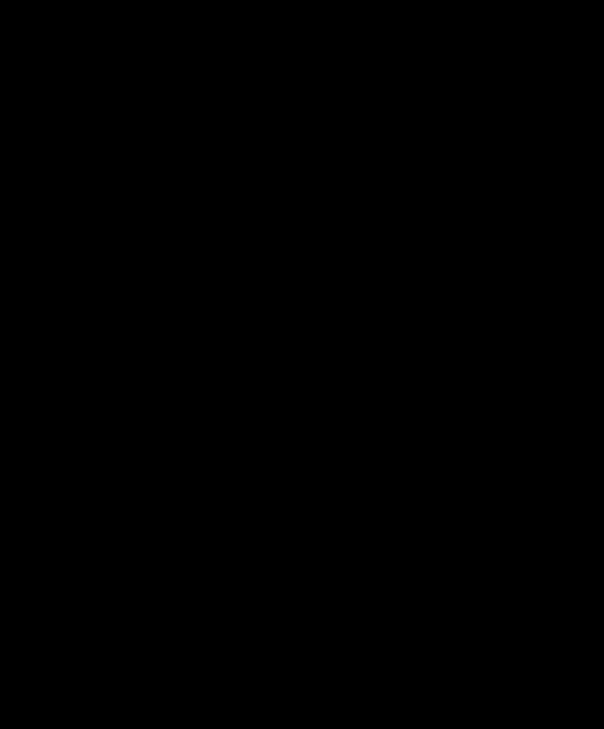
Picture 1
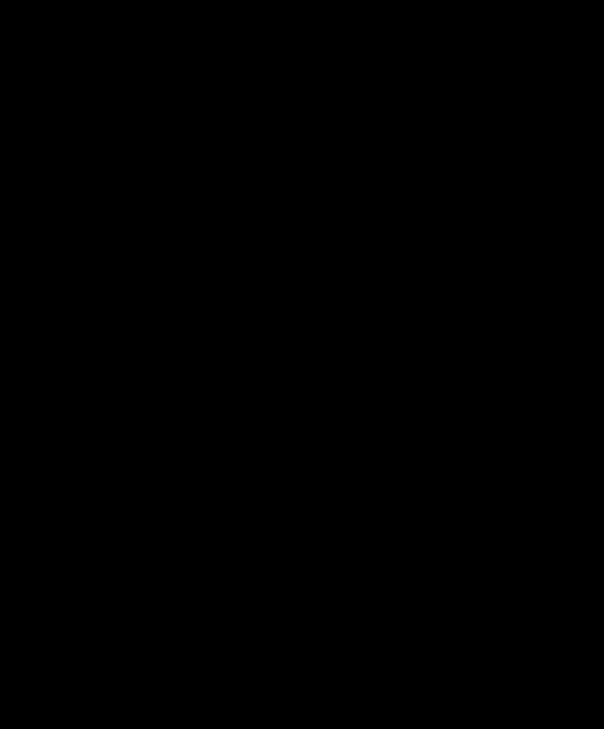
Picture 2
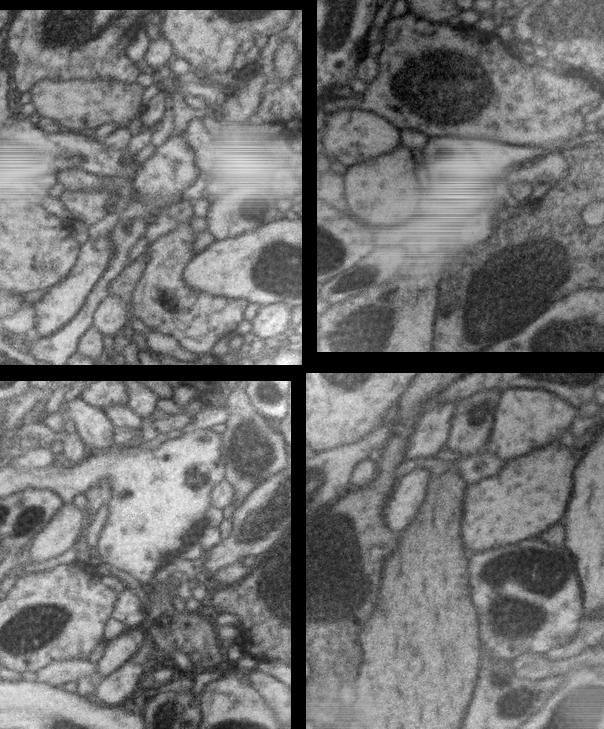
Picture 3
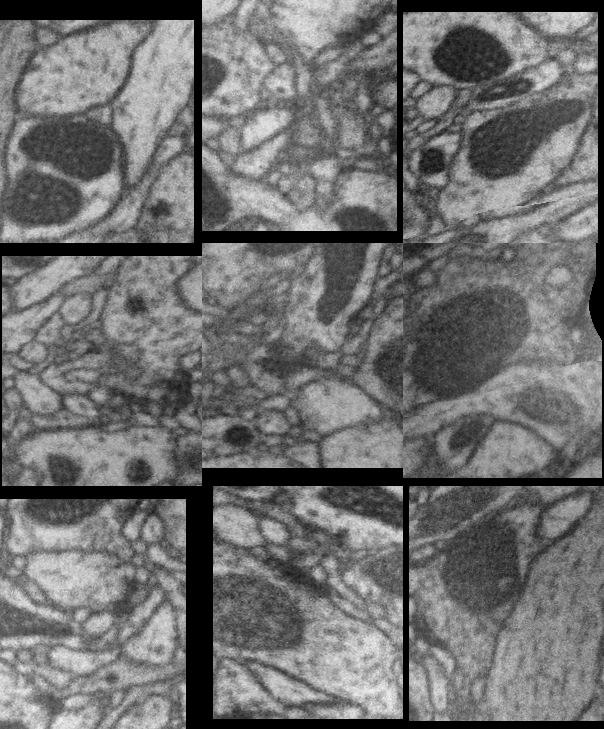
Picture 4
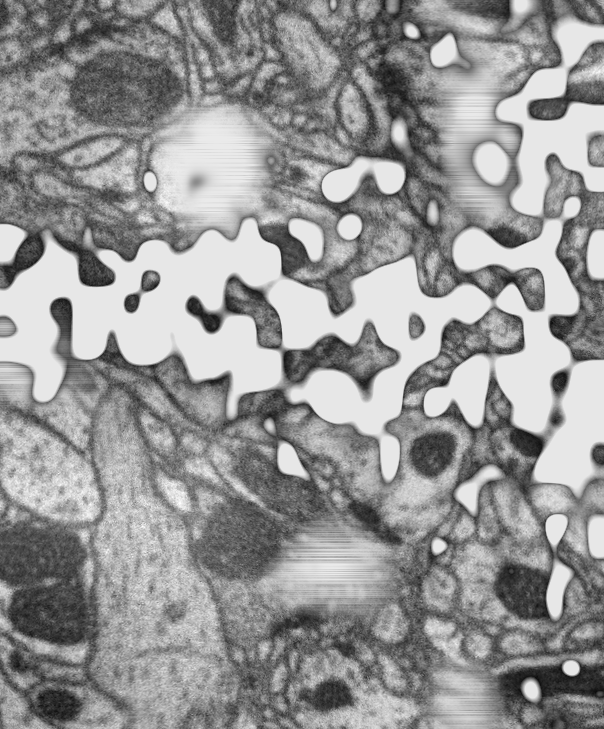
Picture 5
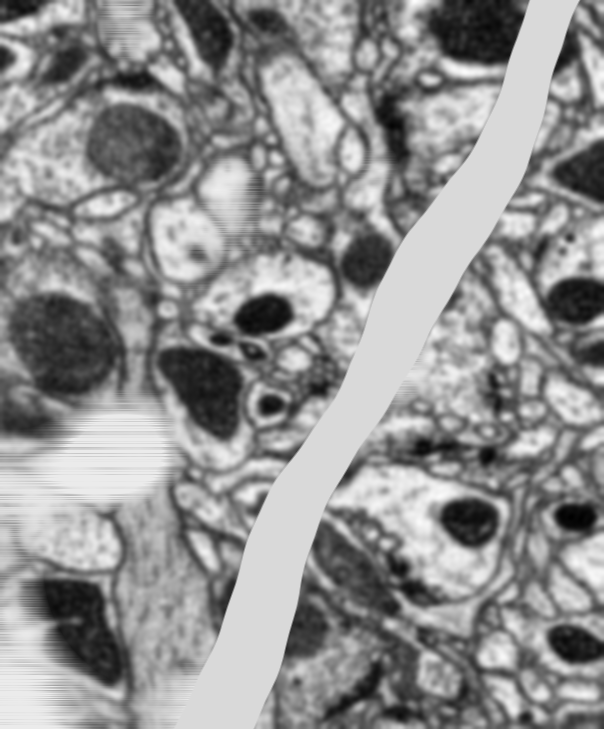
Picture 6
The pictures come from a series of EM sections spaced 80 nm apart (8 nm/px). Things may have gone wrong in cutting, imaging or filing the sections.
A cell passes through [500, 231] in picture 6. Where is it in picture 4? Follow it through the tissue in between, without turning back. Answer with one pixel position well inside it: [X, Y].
[76, 662]

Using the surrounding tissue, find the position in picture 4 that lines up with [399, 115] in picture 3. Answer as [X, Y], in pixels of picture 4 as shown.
[386, 395]

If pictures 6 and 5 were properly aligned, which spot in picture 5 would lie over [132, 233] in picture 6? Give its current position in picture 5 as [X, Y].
[126, 171]

